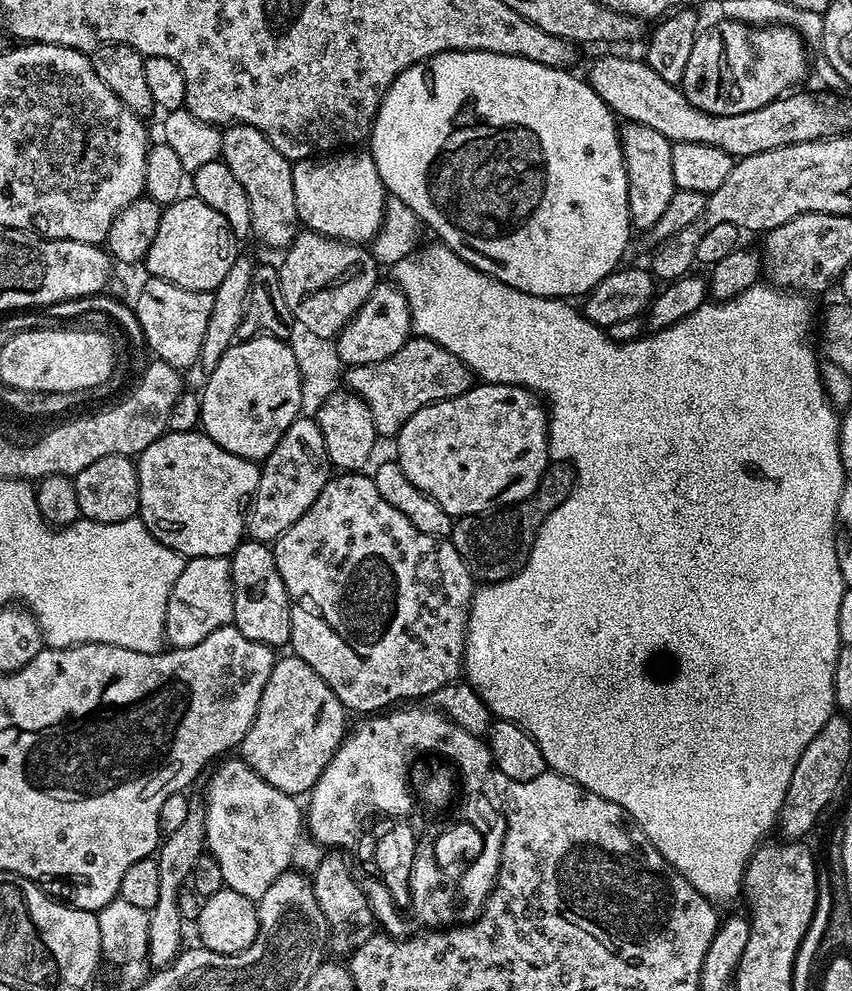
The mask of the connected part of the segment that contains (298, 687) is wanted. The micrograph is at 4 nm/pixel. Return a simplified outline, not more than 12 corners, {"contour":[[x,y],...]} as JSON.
{"contour":[[281,655],[238,752],[287,796],[344,743],[344,703]]}

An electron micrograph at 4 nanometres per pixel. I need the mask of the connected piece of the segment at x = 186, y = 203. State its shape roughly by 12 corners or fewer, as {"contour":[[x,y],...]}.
{"contour":[[184,194],[161,211],[142,264],[213,293],[236,264],[218,210]]}

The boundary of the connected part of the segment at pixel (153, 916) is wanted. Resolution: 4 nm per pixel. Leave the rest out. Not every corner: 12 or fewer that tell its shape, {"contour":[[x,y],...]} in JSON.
{"contour":[[205,810],[157,851],[158,902],[148,912],[147,963],[159,970],[182,951],[182,889],[206,850]]}

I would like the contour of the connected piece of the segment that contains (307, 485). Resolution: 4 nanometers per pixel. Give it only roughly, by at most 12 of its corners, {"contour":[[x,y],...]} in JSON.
{"contour":[[301,415],[262,461],[247,539],[271,545],[329,479],[322,430]]}

